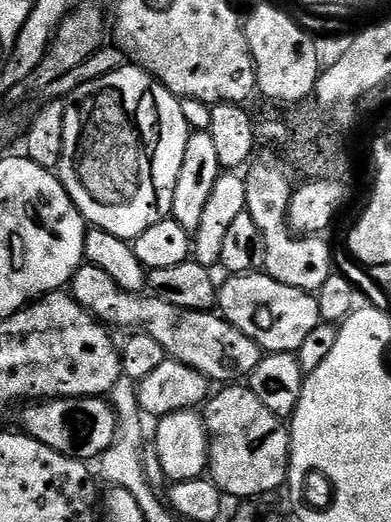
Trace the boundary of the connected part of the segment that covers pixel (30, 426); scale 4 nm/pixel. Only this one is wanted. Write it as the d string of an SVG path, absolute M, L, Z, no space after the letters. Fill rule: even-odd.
M49 397L23 406L19 428L46 447L85 463L95 462L114 443L116 410L104 397Z

